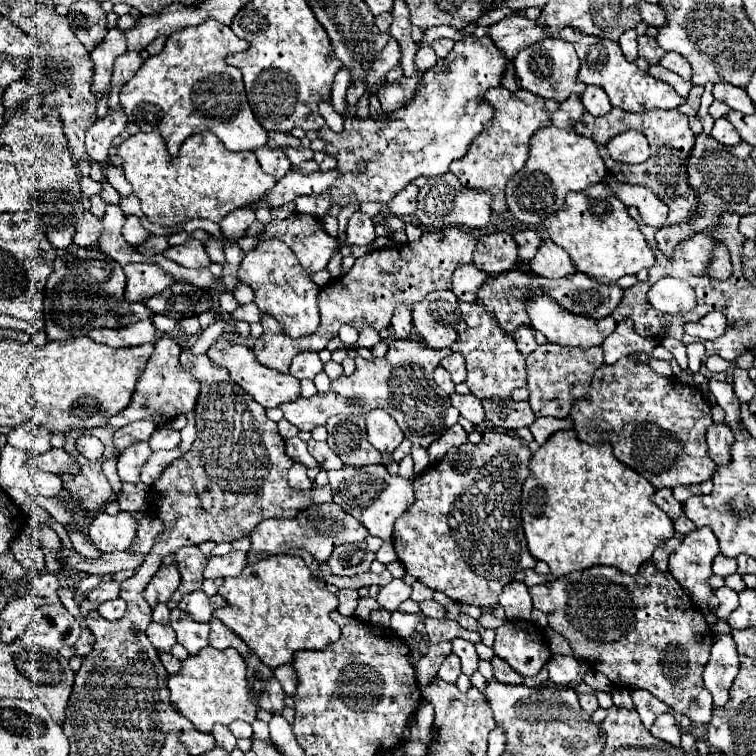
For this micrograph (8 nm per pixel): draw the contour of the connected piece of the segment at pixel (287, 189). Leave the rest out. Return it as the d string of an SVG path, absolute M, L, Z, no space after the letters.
M337 170L331 172L313 172L313 174L301 174L301 172L287 172L267 194L265 202L269 208L279 208L287 202L293 202L297 196L303 194L319 194L325 188L331 188L337 180Z

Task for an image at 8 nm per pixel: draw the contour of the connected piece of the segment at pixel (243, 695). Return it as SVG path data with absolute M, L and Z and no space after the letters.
M205 646L199 654L181 662L181 670L169 676L167 686L171 692L169 698L173 700L177 712L185 716L199 732L211 732L213 724L217 722L225 726L229 726L233 720L253 724L259 710L259 702L255 702L247 690L245 662L235 648L217 650L213 646Z

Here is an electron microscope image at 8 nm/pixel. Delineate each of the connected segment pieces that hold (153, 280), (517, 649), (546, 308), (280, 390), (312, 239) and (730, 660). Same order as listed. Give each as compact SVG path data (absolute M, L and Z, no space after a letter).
M127 264L123 270L127 276L125 300L129 302L145 302L173 284L173 276L155 264Z
M505 622L495 630L495 656L505 660L521 676L535 676L549 660L551 650L541 634L525 622Z
M535 296L529 300L527 304L527 312L531 318L531 324L535 330L539 330L547 342L553 344L561 344L561 346L579 346L579 348L591 348L591 346L601 346L603 340L615 330L615 320L611 316L603 318L603 320L593 320L593 318L583 318L583 316L573 316L569 312L565 312L563 308L559 308L557 304L553 304L553 300L549 296Z
M217 340L207 350L207 356L215 364L221 364L223 368L227 368L231 380L235 380L235 384L239 384L245 392L249 392L249 396L255 402L259 402L263 408L277 408L283 402L293 402L299 398L299 390L301 390L299 380L293 378L291 374L279 374L279 372L273 372L271 368L265 368L253 356L253 350L245 344L237 344L237 342L229 342L229 340Z
M299 212L287 220L273 220L261 234L261 240L267 238L285 242L295 252L301 266L311 274L323 270L329 264L333 252L339 248L339 242L325 234L319 218Z
M731 632L715 634L711 658L703 672L705 688L711 692L715 708L725 706L729 698L729 688L737 672L739 672L739 654L737 654L737 646L733 644Z

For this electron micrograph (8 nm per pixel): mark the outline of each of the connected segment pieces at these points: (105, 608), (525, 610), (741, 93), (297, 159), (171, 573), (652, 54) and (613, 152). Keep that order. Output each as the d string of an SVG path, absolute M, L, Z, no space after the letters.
M117 598L117 600L111 600L111 602L103 602L103 604L97 608L97 612L99 612L105 620L115 622L115 620L123 618L123 614L125 614L125 600Z
M509 582L501 596L499 596L499 604L505 608L505 614L509 620L529 620L531 618L531 596L529 590L523 582Z
M715 84L713 94L715 94L715 100L725 102L733 110L739 110L743 114L755 112L753 102L749 100L749 94L745 92L745 88L737 88L737 86L731 86L731 84Z
M299 146L299 148L283 148L283 152L287 154L287 158L289 158L289 162L293 166L299 166L299 164L303 164L303 162L313 158L313 150L311 148L303 148L303 146Z
M173 564L161 566L157 570L157 574L151 578L151 582L147 584L143 596L149 602L149 606L155 606L159 602L169 602L171 594L179 588L179 584L181 584L179 570Z
M649 36L639 38L639 56L645 58L649 64L659 64L663 54L665 50L655 42L655 38L649 38Z
M627 130L623 134L613 136L613 140L609 140L607 152L613 160L645 162L647 160L647 140L641 132Z

